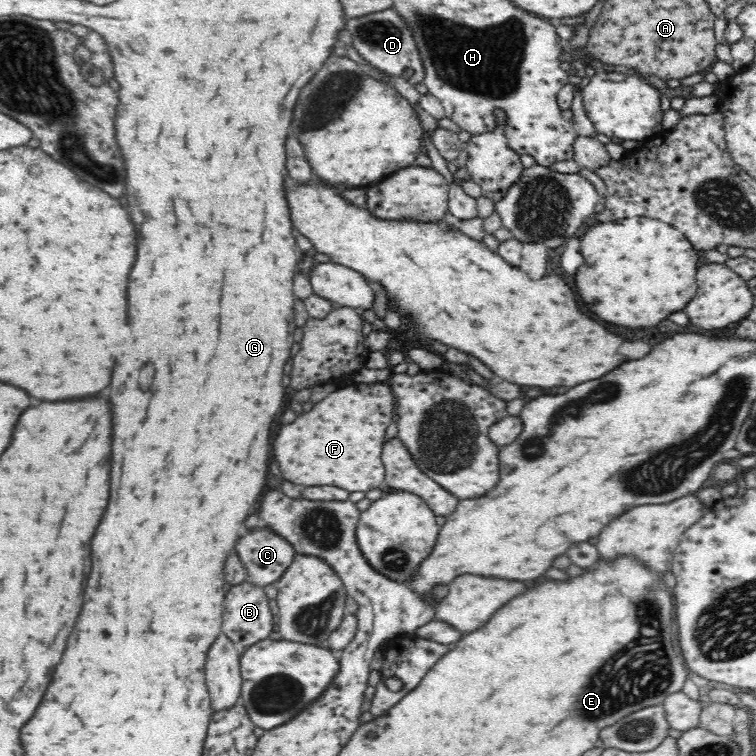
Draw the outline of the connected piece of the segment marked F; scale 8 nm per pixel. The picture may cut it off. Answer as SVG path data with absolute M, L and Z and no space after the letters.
M387 382L355 383L332 391L310 412L298 416L292 424L284 424L274 438L274 460L280 464L282 476L302 486L338 486L348 492L368 492L384 482L384 466L380 452L386 428L394 422L394 396Z

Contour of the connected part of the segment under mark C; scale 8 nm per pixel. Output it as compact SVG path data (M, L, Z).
M268 528L242 536L236 544L236 552L246 567L247 581L259 587L275 583L296 556L292 544Z

